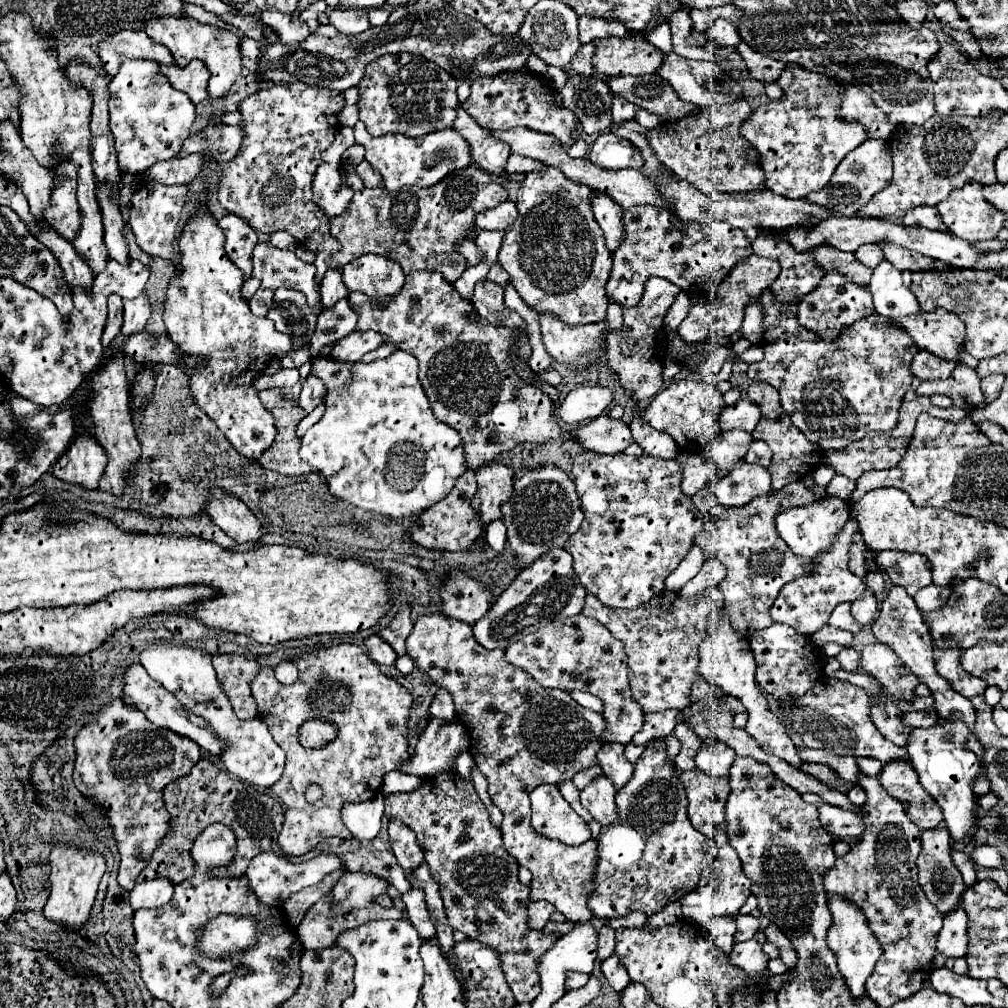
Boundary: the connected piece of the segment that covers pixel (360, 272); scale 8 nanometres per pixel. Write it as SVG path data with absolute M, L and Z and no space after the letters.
M361 255L343 267L343 283L349 291L361 291L383 299L401 291L405 275L401 267L381 255Z

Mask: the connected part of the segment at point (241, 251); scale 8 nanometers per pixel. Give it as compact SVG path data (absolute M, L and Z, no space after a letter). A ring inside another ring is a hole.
M225 215L217 225L225 231L227 257L243 271L245 279L249 279L253 271L251 253L253 253L253 247L257 245L255 231L237 215Z

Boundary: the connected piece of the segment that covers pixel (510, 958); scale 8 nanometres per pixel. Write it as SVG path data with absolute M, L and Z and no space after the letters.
M437 773L411 791L411 793L393 793L385 797L385 817L401 819L409 829L415 831L417 843L425 853L425 863L431 867L433 879L439 885L439 893L445 905L447 921L453 929L465 933L469 939L475 939L497 951L505 979L515 995L517 1003L529 1003L539 993L537 961L541 955L557 941L553 935L543 935L541 931L531 931L527 927L527 903L529 887L523 885L517 877L519 865L505 851L501 841L501 829L491 823L491 817L481 803L471 781L459 779L457 773Z

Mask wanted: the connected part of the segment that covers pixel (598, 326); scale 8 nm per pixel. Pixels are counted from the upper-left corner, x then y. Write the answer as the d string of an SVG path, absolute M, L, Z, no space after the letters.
M615 303L609 305L607 309L607 319L603 323L593 323L593 325L565 325L565 321L557 321L553 313L541 313L541 335L543 343L549 351L549 355L569 367L579 367L579 365L591 365L599 361L599 355L603 351L603 337L607 331L619 331L623 323L621 317L621 307Z

